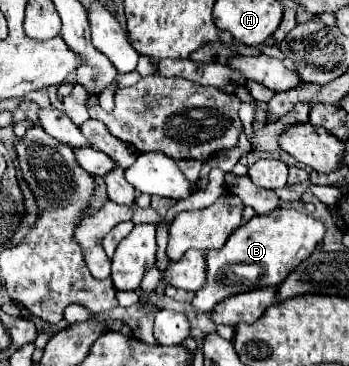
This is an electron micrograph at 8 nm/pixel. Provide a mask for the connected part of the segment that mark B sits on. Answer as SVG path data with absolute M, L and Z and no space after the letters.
M276 209L270 215L252 217L228 237L222 249L206 251L208 281L202 289L196 291L192 307L208 313L216 303L226 297L280 285L280 281L284 281L296 265L312 255L324 233L326 227L322 221L296 209Z

